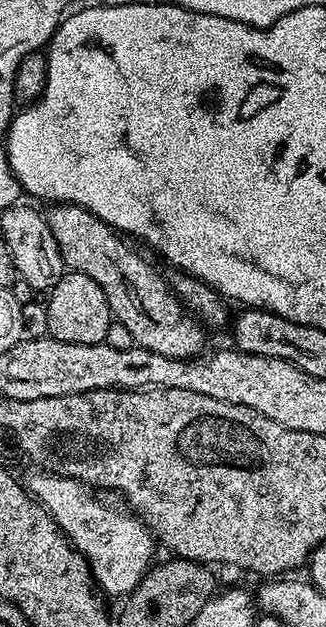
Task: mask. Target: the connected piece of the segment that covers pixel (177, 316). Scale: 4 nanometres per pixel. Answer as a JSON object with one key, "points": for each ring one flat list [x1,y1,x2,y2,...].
{"points":[[54,204,47,210,50,211,45,211,46,223,52,228,52,236,56,236,67,267,100,284,113,321,124,324,132,332,135,346,173,358,193,358,199,353,198,342,204,341,207,334,202,323,175,296,171,283,167,279,165,282,154,271,153,264,145,262,123,235,79,206]]}

